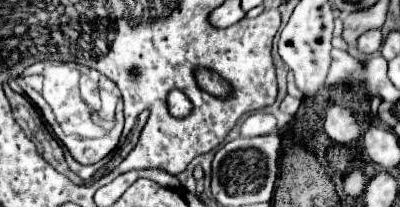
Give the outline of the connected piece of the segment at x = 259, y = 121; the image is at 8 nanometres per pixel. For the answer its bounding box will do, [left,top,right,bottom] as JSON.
[240,112,277,137]

